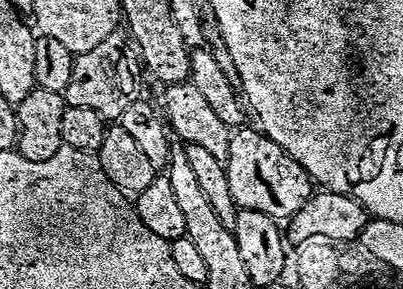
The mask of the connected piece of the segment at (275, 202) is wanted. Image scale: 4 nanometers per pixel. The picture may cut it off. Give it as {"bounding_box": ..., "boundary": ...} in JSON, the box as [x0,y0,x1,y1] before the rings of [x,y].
{"bounding_box":[224,127,315,219],"boundary":[[[237,127],[230,132],[224,163],[231,199],[235,199],[238,209],[263,211],[263,215],[288,219],[315,192],[315,182],[309,172],[295,159],[291,159],[291,155],[287,155],[279,143],[272,141],[256,127]]]}

